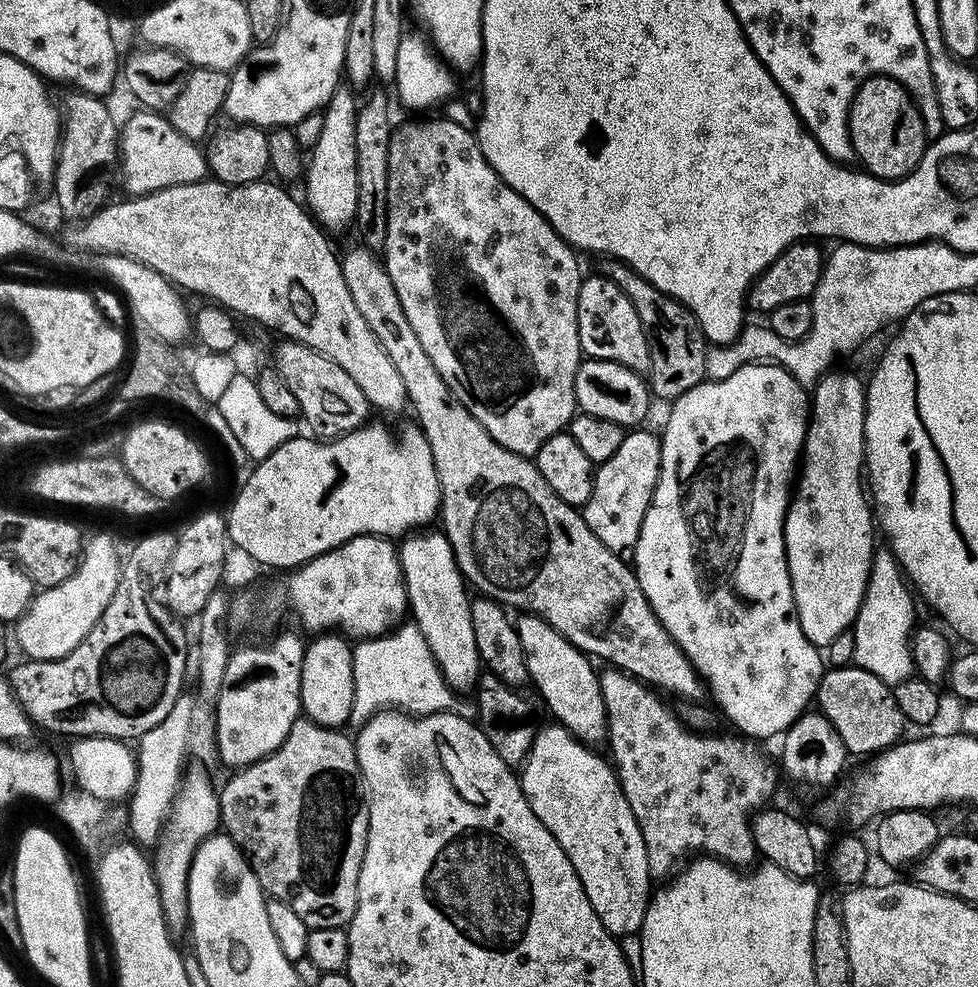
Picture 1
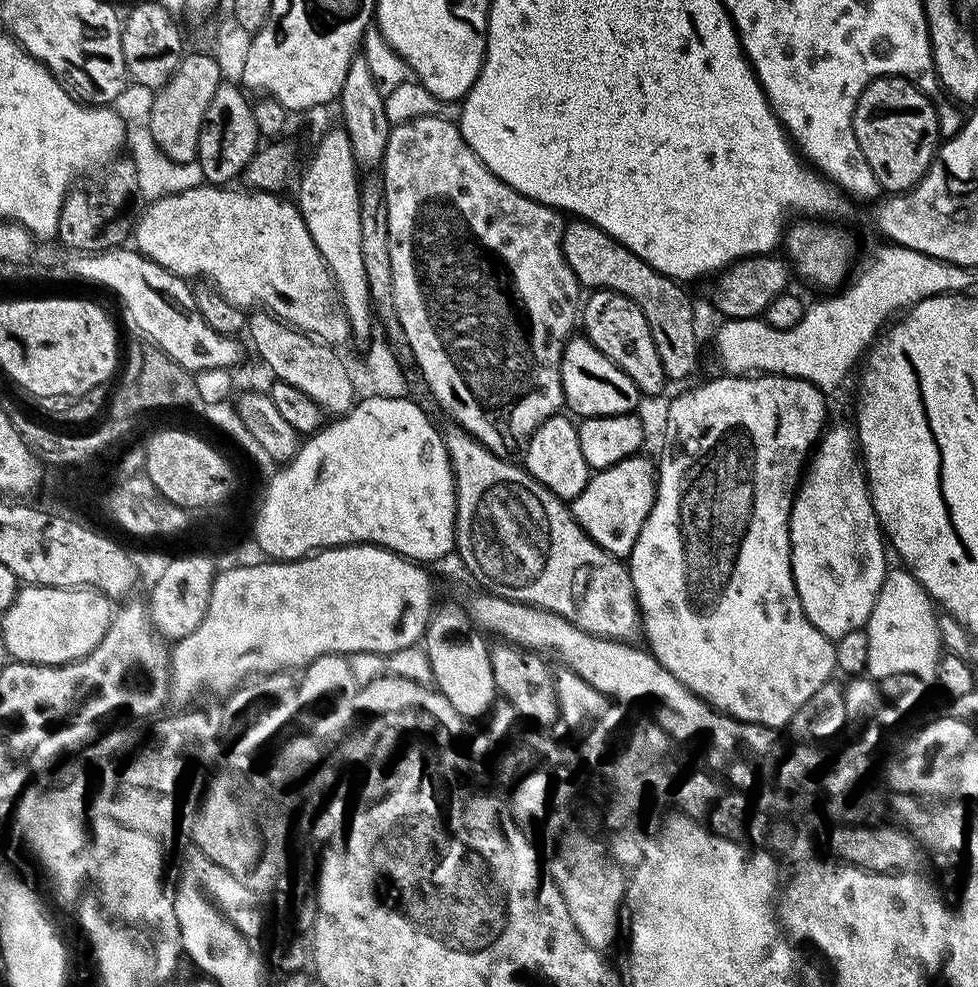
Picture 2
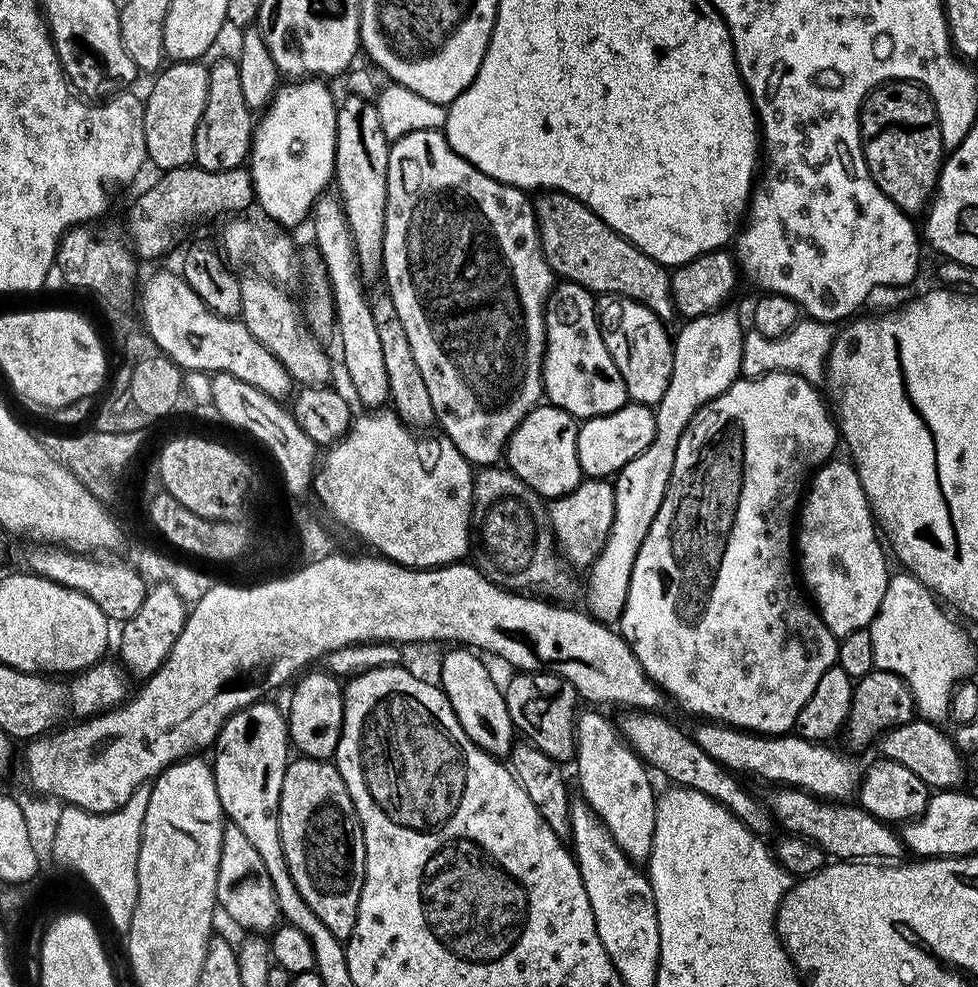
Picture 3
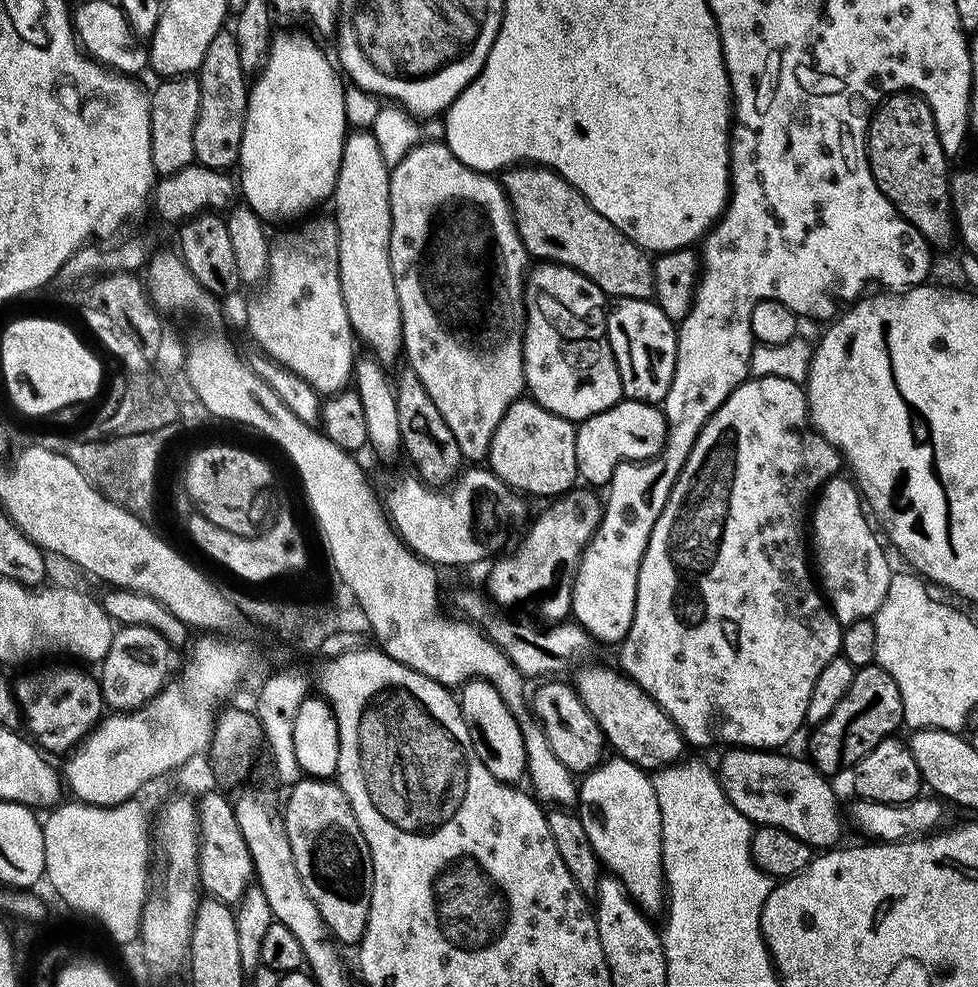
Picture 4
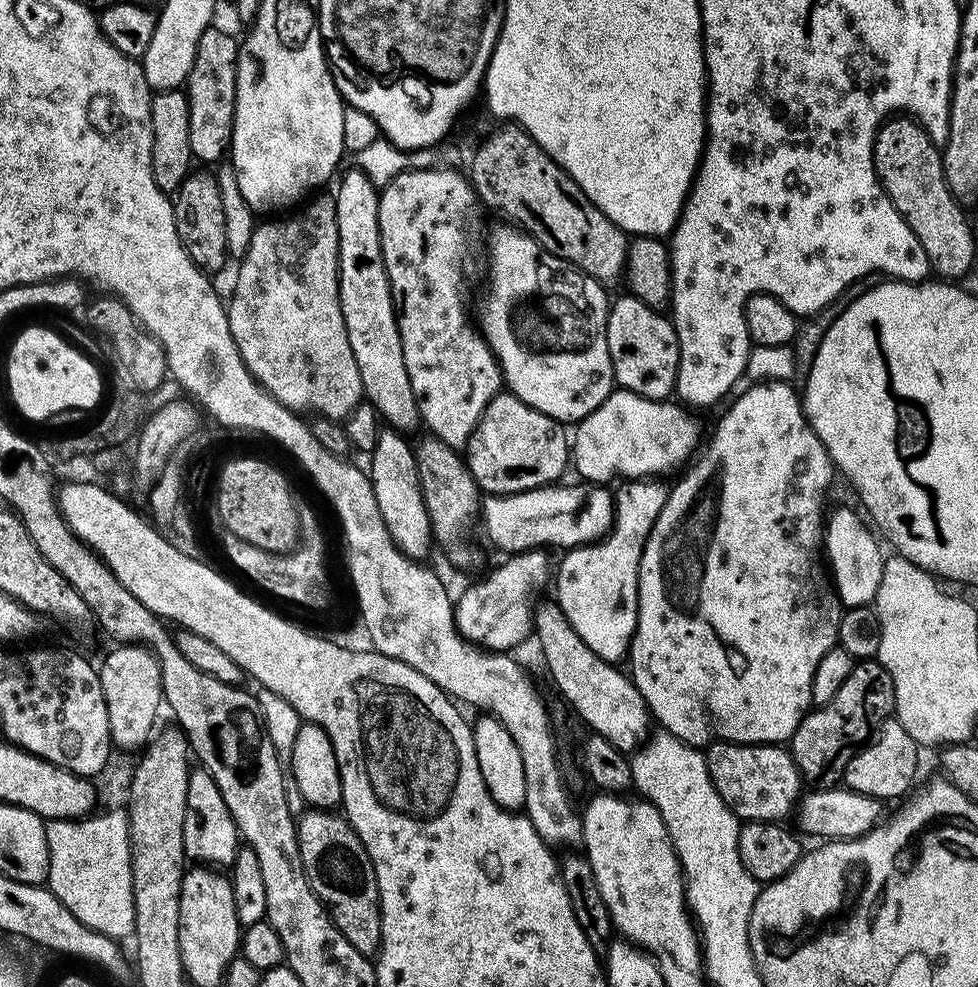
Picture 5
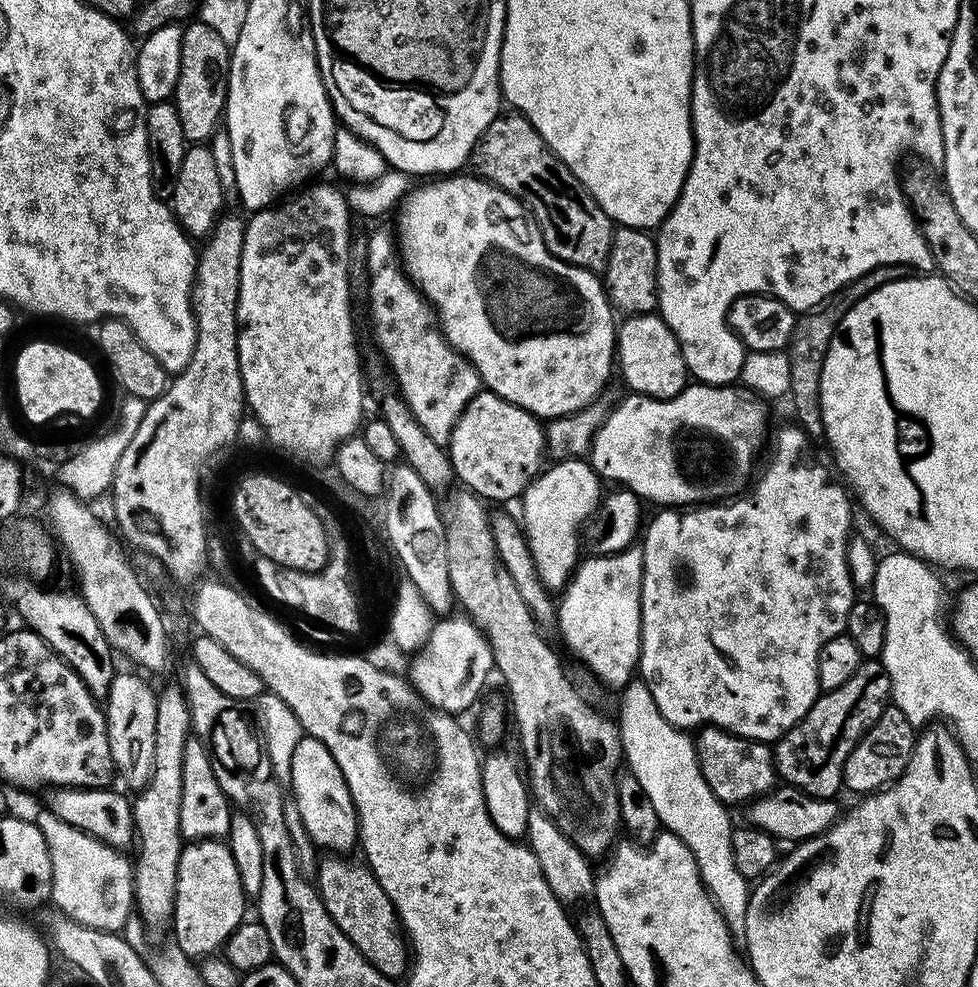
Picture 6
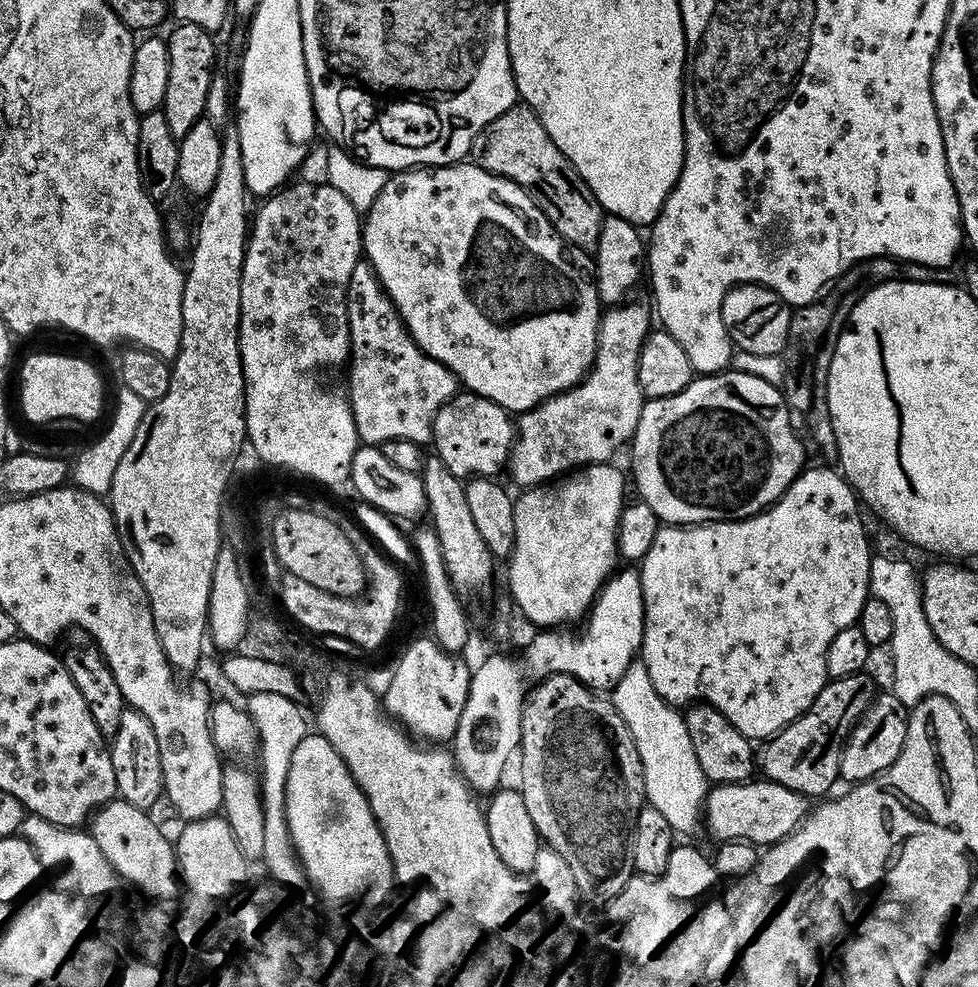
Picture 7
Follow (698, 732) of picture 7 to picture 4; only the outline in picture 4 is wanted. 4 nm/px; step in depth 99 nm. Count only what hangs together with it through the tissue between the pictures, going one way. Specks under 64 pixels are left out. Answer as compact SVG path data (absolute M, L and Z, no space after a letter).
M729 747L728 752L720 760L718 779L726 798L730 798L730 806L738 810L753 825L774 826L778 830L786 830L786 834L794 834L802 842L806 842L813 850L831 850L841 843L844 836L846 820L842 815L842 804L836 801L836 792L831 788L829 777L823 776L816 765L807 759L795 760L792 756L783 756L780 750L762 748Z

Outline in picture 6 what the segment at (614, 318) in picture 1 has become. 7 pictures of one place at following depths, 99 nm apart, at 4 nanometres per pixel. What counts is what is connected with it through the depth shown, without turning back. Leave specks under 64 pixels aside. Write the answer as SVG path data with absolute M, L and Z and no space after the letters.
M659 314L628 316L625 321L616 333L614 360L618 365L618 376L632 387L629 389L635 395L653 400L669 400L671 396L677 396L690 377L680 343L670 326L666 326Z

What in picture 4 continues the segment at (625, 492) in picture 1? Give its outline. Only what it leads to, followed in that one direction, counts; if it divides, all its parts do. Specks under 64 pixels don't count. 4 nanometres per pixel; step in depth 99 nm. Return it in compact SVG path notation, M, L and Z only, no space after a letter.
M576 486L563 496L555 497L549 503L552 505L529 526L516 552L502 557L489 570L486 592L493 605L501 604L504 607L501 609L508 610L511 604L532 600L548 588L540 604L541 614L548 622L564 622L572 616L572 577L604 513L601 497L596 497L592 492L595 491L591 487Z

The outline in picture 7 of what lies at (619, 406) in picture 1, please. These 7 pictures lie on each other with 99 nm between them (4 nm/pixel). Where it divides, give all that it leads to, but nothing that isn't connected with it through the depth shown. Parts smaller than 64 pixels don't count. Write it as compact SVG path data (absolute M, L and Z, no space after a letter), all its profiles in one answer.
M471 162L393 171L363 217L362 252L366 262L374 270L378 282L384 287L384 292L396 307L404 329L412 335L417 346L430 358L449 368L467 391L482 398L490 398L490 402L502 406L509 414L519 414L537 408L543 400L549 400L551 396L557 396L559 392L575 386L591 368L602 315L600 294L596 291L594 279L593 257L583 248L566 246L564 239L556 233L554 226L546 218L546 214L542 214L532 193L522 186L498 174L490 174Z

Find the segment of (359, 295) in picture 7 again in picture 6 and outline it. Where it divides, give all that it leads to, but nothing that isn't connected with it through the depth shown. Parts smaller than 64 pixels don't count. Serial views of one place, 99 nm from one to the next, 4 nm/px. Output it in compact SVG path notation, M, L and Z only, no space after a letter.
M391 227L380 228L369 238L368 253L365 254L364 260L368 263L368 316L372 319L372 340L380 347L380 352L384 355L397 386L400 387L397 388L399 395L404 397L406 406L410 406L422 430L426 430L426 434L430 434L434 442L447 446L462 410L466 410L470 398L482 391L478 370L474 370L469 360L458 350L454 350L454 346L450 346L450 342L440 331L436 311L426 297L421 296L419 288L404 271Z

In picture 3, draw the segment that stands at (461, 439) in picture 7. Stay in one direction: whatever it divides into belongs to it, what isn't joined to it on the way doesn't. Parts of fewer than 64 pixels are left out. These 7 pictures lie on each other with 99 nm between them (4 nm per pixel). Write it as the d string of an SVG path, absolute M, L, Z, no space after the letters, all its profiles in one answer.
M541 402L532 408L518 422L514 434L510 434L506 449L506 467L513 472L530 490L542 498L555 498L570 494L580 484L582 473L578 462L577 417L566 410L547 402Z

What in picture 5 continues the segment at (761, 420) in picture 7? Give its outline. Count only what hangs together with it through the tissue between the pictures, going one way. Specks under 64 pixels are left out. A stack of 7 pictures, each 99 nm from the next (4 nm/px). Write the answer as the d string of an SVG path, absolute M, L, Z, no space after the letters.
M612 391L602 406L575 425L570 460L574 468L576 464L577 474L588 480L584 482L604 486L615 472L624 476L620 478L660 478L665 475L663 472L683 469L701 447L700 424L687 407L672 403L647 400L633 392Z

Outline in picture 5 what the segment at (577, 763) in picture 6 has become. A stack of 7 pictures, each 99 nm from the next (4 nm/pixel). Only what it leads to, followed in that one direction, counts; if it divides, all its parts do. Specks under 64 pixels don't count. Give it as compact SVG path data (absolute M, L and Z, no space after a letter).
M424 434L420 441L415 441L414 451L422 498L430 514L435 543L448 548L448 560L454 567L478 567L484 556L478 545L468 541L468 535L472 532L472 520L474 524L474 517L480 511L482 493L470 474L467 459L457 449L446 446L446 442L431 434Z

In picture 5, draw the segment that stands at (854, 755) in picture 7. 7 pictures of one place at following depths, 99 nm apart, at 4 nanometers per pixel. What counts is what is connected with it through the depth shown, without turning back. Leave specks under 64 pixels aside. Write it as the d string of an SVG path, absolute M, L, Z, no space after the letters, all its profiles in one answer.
M895 718L886 719L872 733L871 740L850 758L844 771L843 787L858 794L870 794L885 802L899 801L913 791L916 767L920 764L919 751L921 749L916 740L906 734L906 726L902 726Z

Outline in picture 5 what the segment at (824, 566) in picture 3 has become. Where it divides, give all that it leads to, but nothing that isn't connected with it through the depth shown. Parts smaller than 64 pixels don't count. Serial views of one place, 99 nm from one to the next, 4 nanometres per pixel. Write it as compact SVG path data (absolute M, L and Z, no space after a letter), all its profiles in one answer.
M852 508L838 509L833 516L831 513L827 517L824 529L826 564L830 569L836 595L839 596L841 605L845 609L863 608L875 601L878 594L878 582L882 582L885 562L885 557L880 556L881 541L874 535L873 529L862 519L861 513L857 512Z

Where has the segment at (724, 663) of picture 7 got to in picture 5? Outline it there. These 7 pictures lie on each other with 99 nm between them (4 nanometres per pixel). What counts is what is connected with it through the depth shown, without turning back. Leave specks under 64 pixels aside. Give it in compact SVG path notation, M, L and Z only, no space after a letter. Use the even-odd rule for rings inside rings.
M788 382L753 383L748 386L752 388L746 389L725 410L724 417L716 424L716 433L713 434L708 449L706 444L703 451L687 465L683 473L685 476L676 485L671 485L666 506L662 506L662 514L658 514L658 522L654 522L654 530L650 530L650 538L642 554L638 574L638 618L630 649L630 675L642 694L653 721L663 731L674 734L694 748L703 749L718 740L728 740L732 744L780 744L791 741L794 730L812 704L814 670L818 667L818 662L822 662L822 654L838 644L842 605L826 567L824 553L824 499L832 484L834 465L826 446L809 426L801 397L792 386ZM704 480L720 480L720 488L712 488L708 492L709 498L716 503L716 512L712 512L704 497Z

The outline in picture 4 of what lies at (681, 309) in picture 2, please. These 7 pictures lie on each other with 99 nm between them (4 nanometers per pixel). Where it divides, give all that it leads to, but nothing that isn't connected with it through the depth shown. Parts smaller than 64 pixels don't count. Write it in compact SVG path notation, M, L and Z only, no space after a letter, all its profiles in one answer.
M527 163L507 169L502 176L502 187L529 257L578 270L578 274L590 278L594 286L602 289L605 297L653 299L653 257L626 238L614 222L602 218L570 182L550 168Z

